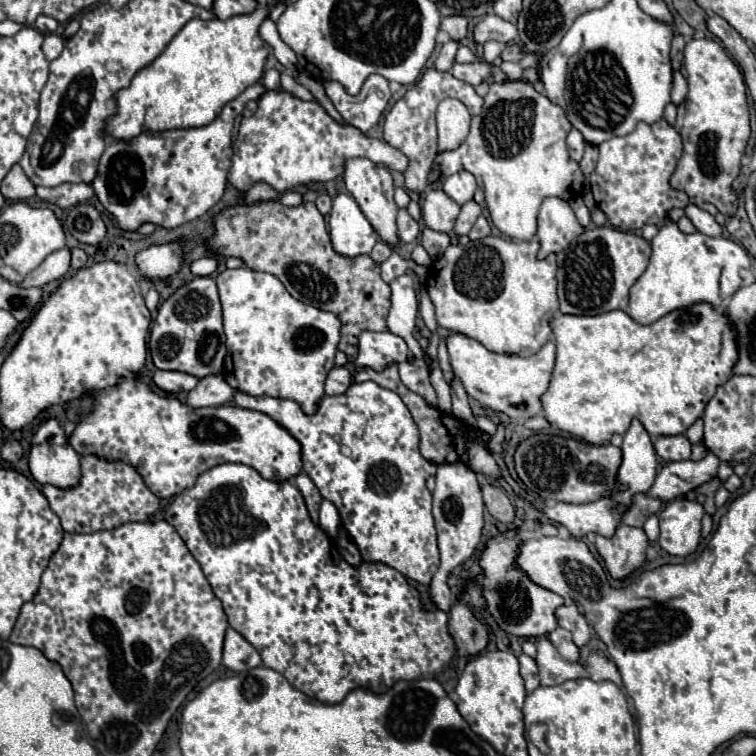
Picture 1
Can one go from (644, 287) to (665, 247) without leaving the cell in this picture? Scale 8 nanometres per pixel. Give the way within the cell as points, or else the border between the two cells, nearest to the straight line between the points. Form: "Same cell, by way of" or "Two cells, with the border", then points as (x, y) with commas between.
Same cell, by way of (660, 270)

